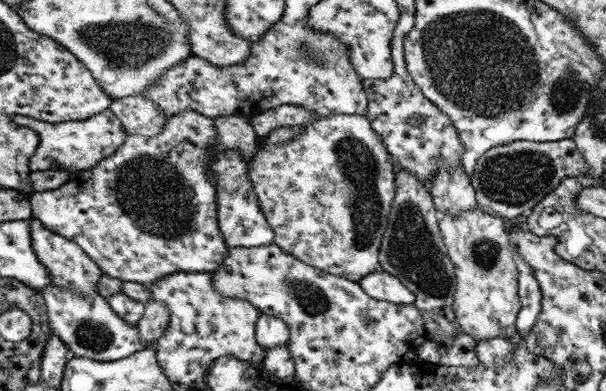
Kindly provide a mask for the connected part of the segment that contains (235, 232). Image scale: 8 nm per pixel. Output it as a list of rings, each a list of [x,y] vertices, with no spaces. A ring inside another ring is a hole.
[[[235,149],[220,152],[212,162],[210,170],[216,176],[216,194],[219,205],[220,233],[228,248],[267,246],[274,242],[274,232],[259,206],[255,194],[255,186],[249,178],[249,161],[242,158],[242,154]]]

